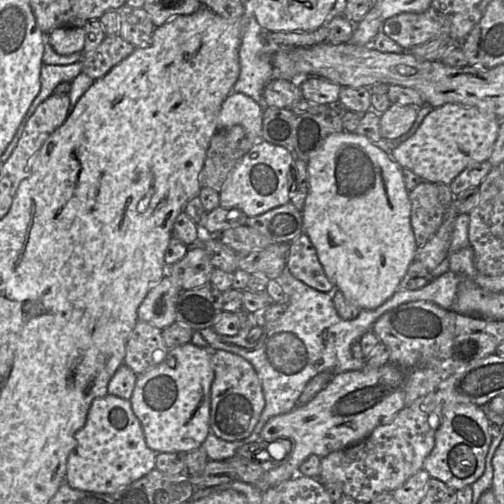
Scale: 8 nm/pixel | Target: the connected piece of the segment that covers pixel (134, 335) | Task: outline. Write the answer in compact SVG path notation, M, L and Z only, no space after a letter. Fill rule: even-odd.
M140 321L136 323L126 346L124 364L136 376L145 373L161 363L168 352L162 331L151 324Z

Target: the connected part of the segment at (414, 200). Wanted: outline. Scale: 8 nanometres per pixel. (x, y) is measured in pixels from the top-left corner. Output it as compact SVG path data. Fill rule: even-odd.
M423 181L408 192L411 227L418 248L435 234L446 211L439 201L437 184L443 183Z

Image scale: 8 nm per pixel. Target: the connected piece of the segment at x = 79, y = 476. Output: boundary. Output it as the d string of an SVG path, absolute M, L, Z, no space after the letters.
M108 394L92 401L85 426L76 433L76 445L67 462L66 482L77 490L112 495L150 473L155 468L156 454L146 445L131 402Z

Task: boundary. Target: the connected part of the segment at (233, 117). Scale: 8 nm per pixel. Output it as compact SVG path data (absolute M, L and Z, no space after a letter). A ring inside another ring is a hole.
M231 92L221 105L217 118L217 130L240 125L245 136L254 145L261 138L263 110L249 96Z

